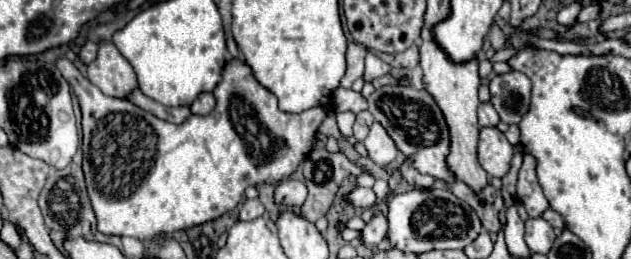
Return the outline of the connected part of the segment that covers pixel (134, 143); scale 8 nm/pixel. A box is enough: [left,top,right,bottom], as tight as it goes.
[57,59,325,241]

